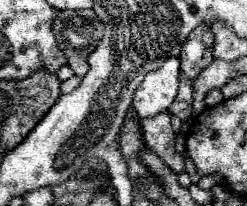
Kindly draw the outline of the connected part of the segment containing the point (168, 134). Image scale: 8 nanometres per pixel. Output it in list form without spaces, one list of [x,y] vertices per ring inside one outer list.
[[[160,112],[152,118],[142,118],[142,134],[146,146],[156,152],[176,174],[184,172],[184,158],[176,152],[176,132],[170,124],[170,112]]]

